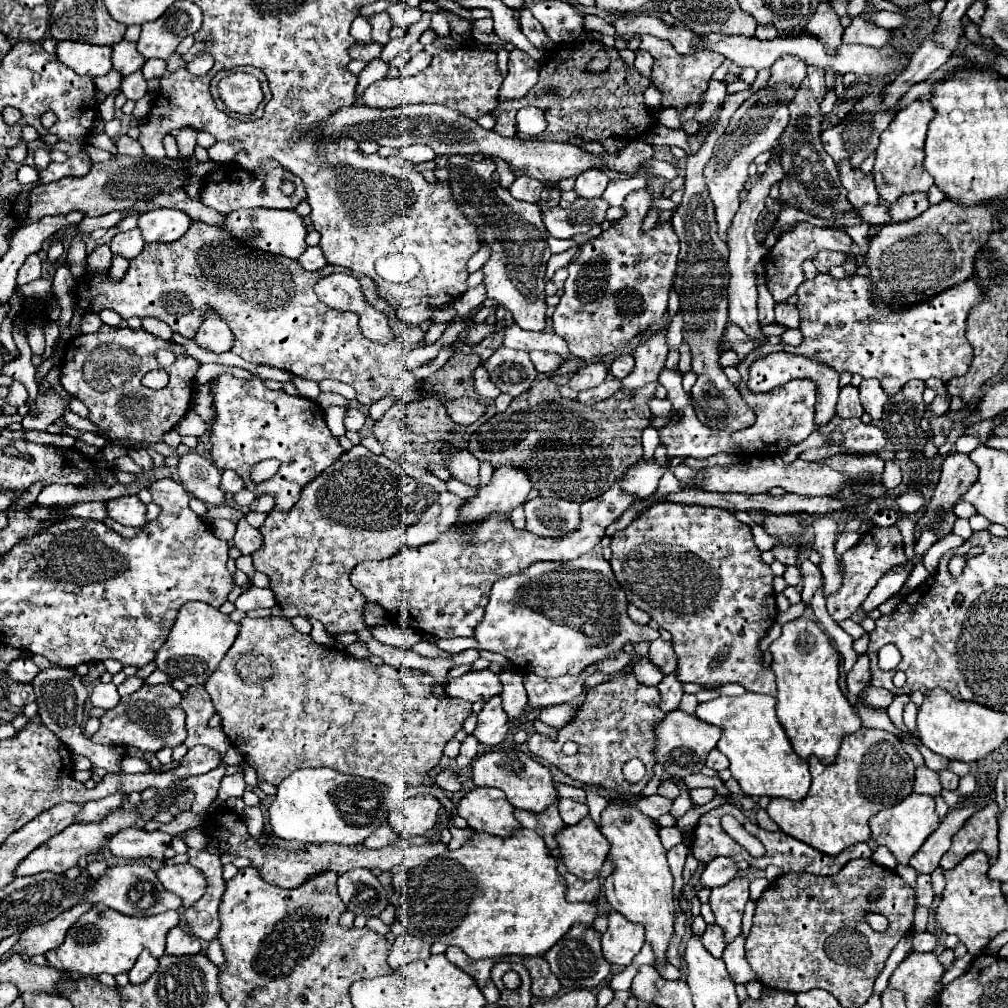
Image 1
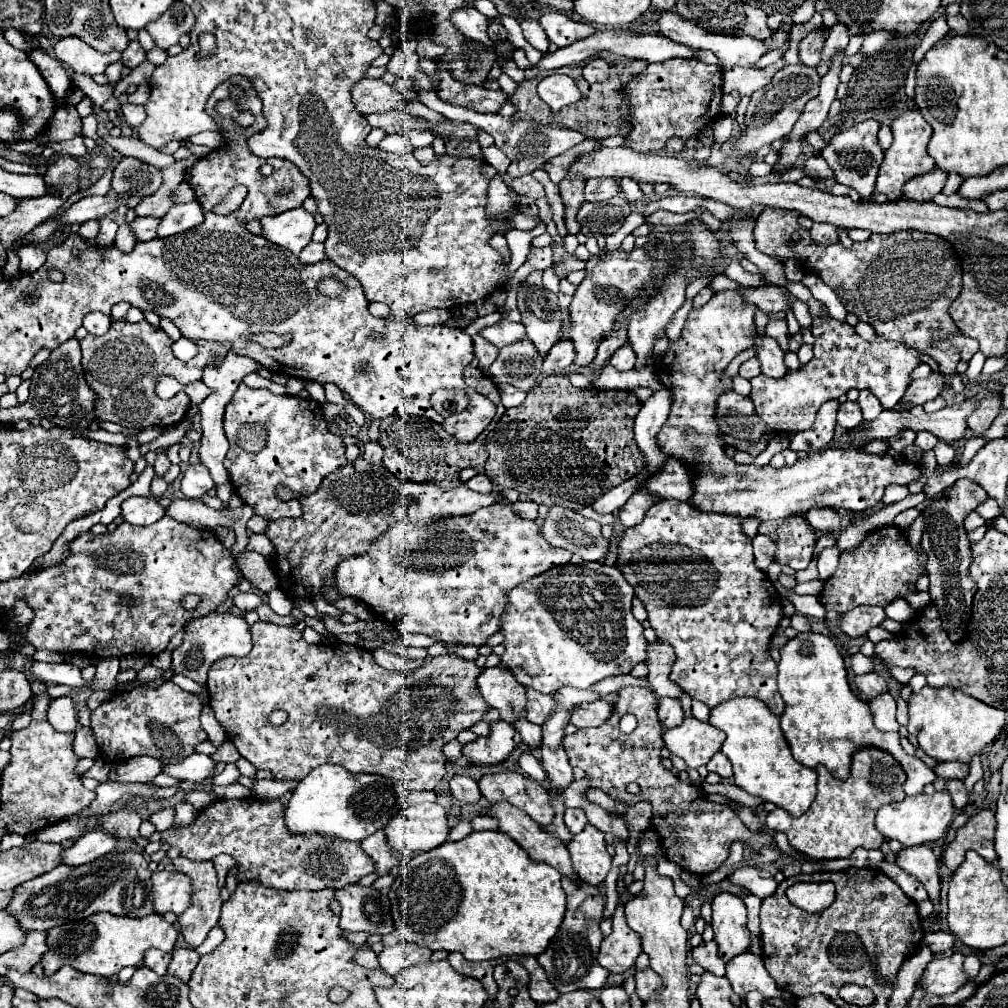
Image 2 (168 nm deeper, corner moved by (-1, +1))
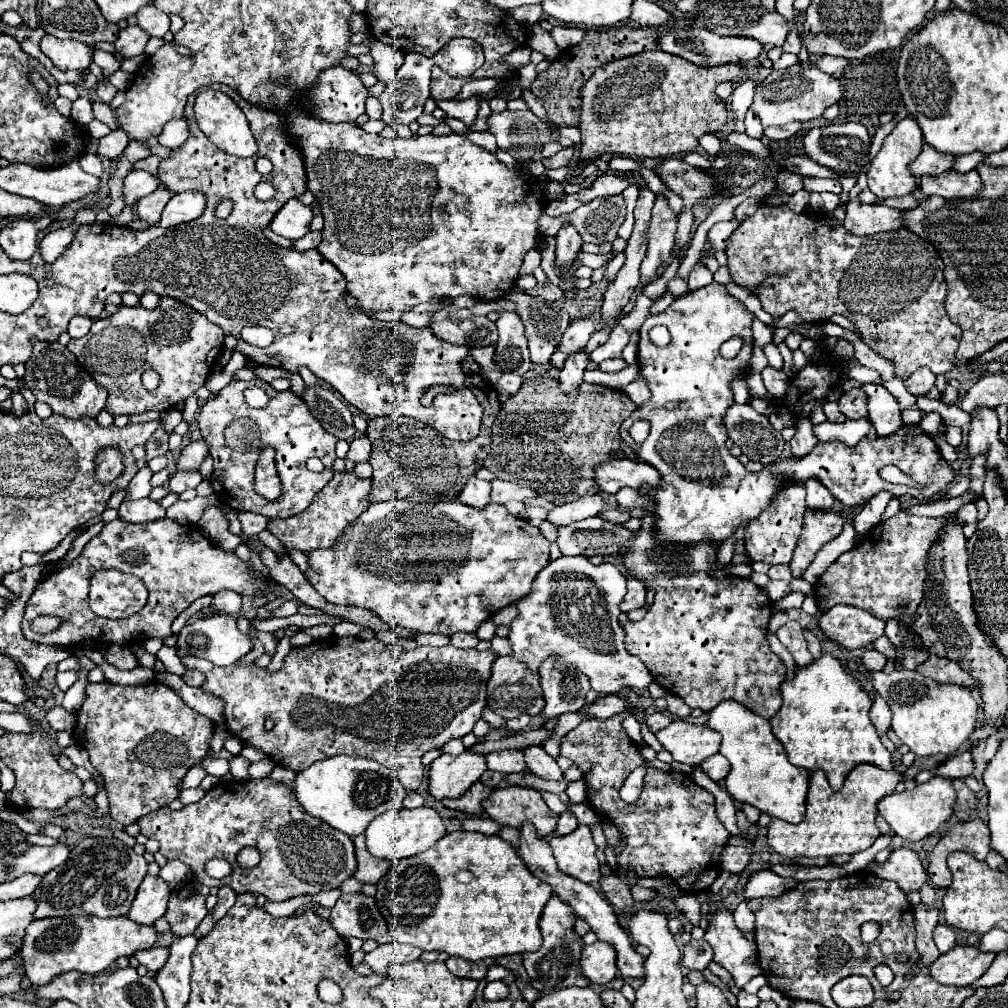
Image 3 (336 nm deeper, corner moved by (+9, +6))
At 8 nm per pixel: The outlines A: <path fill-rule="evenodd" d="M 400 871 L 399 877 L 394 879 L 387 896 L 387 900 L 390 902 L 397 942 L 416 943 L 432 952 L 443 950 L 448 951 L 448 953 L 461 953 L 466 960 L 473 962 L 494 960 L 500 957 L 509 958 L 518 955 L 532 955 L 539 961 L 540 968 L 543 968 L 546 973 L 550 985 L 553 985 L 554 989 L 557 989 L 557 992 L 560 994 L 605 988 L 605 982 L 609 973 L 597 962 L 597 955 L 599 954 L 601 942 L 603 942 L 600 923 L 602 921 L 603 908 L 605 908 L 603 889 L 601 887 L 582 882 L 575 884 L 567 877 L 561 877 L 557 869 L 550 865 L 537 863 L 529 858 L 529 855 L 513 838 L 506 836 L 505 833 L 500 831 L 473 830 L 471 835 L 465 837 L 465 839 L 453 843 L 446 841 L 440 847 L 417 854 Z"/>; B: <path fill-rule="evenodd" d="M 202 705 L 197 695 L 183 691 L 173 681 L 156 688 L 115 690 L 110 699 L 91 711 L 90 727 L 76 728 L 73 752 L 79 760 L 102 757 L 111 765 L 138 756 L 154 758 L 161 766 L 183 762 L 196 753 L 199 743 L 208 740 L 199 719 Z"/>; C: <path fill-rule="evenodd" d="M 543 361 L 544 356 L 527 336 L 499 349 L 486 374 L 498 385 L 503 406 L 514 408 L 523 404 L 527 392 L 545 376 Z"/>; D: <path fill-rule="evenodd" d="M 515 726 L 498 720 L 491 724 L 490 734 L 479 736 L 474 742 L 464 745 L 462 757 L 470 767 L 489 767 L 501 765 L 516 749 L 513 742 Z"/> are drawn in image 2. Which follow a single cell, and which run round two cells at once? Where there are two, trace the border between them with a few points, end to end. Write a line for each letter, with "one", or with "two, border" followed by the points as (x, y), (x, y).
A: two, border (561, 877), (561, 887), (566, 900), (564, 915), (548, 944), (536, 957)
B: two, border (90, 727), (95, 742), (101, 756)
C: two, border (498, 386), (508, 383), (526, 392)
D: one

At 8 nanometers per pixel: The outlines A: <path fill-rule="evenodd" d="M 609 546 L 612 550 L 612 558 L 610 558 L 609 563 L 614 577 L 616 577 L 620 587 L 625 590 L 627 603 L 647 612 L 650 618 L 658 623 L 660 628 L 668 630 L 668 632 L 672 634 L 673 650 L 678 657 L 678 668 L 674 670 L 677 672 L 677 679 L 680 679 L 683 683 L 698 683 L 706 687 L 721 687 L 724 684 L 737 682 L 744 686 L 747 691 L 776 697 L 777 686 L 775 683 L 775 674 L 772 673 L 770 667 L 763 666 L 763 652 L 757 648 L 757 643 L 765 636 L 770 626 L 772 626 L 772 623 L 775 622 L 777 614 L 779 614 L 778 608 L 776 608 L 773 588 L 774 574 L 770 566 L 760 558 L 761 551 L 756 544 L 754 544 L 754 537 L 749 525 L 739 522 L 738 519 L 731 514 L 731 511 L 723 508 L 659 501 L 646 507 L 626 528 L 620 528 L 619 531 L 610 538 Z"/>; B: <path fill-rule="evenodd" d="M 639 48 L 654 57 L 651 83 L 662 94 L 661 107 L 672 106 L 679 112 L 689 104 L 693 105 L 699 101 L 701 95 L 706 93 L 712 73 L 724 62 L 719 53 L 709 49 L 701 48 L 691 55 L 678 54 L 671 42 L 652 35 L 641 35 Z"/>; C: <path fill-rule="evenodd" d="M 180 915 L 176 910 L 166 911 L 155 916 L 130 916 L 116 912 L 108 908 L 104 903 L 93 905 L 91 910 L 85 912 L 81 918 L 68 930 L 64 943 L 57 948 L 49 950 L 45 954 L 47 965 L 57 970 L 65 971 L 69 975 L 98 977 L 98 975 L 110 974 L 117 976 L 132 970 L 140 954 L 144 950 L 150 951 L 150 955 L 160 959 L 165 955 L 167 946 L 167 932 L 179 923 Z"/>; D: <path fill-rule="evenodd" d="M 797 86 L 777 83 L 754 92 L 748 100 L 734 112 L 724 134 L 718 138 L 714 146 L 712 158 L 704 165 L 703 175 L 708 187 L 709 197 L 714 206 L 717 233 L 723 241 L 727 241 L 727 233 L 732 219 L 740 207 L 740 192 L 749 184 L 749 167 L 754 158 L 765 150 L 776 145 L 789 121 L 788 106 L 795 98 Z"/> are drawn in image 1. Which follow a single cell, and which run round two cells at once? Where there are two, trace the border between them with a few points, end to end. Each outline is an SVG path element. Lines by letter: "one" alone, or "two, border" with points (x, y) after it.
A: one
B: one
C: one
D: one

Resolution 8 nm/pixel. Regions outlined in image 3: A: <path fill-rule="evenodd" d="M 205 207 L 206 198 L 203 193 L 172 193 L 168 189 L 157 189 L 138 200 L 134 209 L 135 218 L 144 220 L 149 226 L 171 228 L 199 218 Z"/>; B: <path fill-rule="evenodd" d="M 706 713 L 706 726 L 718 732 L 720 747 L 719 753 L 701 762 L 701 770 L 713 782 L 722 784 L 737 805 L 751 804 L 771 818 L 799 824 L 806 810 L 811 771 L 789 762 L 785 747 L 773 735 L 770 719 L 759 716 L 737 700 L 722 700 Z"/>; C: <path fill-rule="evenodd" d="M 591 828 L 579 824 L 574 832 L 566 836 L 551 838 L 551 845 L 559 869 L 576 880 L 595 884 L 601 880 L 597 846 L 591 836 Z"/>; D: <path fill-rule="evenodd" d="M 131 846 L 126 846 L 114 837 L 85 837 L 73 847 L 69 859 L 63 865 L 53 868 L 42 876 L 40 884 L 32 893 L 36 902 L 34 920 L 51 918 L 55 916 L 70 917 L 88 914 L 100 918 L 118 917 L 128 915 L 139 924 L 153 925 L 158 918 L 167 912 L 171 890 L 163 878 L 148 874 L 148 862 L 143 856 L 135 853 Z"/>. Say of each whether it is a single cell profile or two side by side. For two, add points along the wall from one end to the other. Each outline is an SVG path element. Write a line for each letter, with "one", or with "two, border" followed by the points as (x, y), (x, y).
A: two, border (172, 193), (161, 210), (158, 224)
B: two, border (719, 753), (729, 763), (728, 772), (722, 784)
C: one
D: two, border (147, 874), (138, 885), (128, 909), (128, 914)

